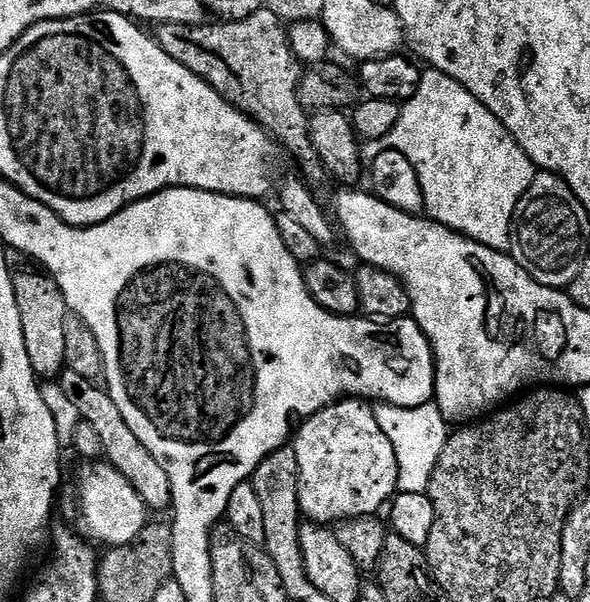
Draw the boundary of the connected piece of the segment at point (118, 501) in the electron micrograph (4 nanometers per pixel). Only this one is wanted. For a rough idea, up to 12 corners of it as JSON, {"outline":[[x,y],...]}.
{"outline":[[106,461],[76,479],[79,534],[134,541],[150,512]]}

